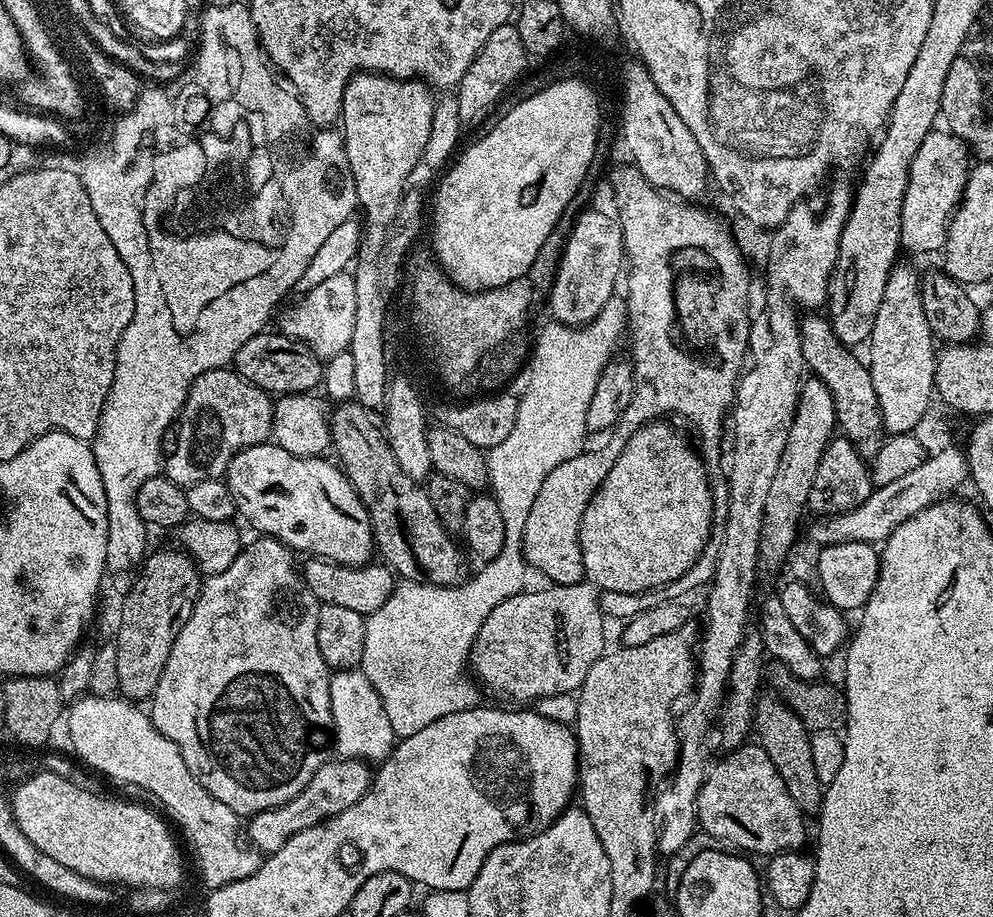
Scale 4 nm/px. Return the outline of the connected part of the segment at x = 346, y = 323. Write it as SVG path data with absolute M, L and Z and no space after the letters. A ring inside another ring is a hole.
M351 271L334 274L326 282L318 282L309 292L303 293L297 304L281 311L279 331L292 340L310 346L315 356L329 358L350 346L350 334L354 334L354 310L358 310L358 298L354 294L355 275Z

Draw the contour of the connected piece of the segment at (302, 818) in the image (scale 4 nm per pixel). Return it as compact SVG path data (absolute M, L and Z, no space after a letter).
M347 758L325 759L324 765L317 770L314 778L310 778L310 782L306 782L306 786L302 786L302 790L294 794L290 802L277 808L262 810L250 817L246 824L248 843L261 854L282 850L282 846L286 846L286 842L290 842L294 834L310 830L310 826L318 826L322 821L342 814L342 810L350 810L350 806L354 806L358 798L368 793L373 775L373 769L365 761Z

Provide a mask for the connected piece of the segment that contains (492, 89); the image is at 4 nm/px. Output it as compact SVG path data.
M509 22L498 26L490 38L486 38L486 46L470 62L470 70L462 74L462 82L455 89L454 95L458 102L458 114L465 125L480 124L489 115L493 115L496 101L505 95L525 75L530 55L524 49L522 40L519 38L519 30L515 23Z

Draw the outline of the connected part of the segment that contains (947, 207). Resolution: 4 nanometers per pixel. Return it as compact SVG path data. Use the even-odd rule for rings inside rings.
M933 130L926 134L922 146L918 146L918 154L914 154L914 162L908 171L906 194L902 198L900 246L905 253L939 253L943 249L952 213L959 206L968 182L968 160L970 161L970 149L955 133Z

